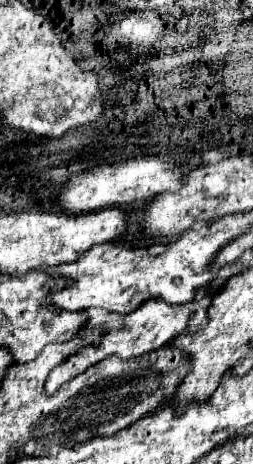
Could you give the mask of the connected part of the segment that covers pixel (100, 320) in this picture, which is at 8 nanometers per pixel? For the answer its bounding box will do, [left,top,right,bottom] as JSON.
[44,292,212,394]

